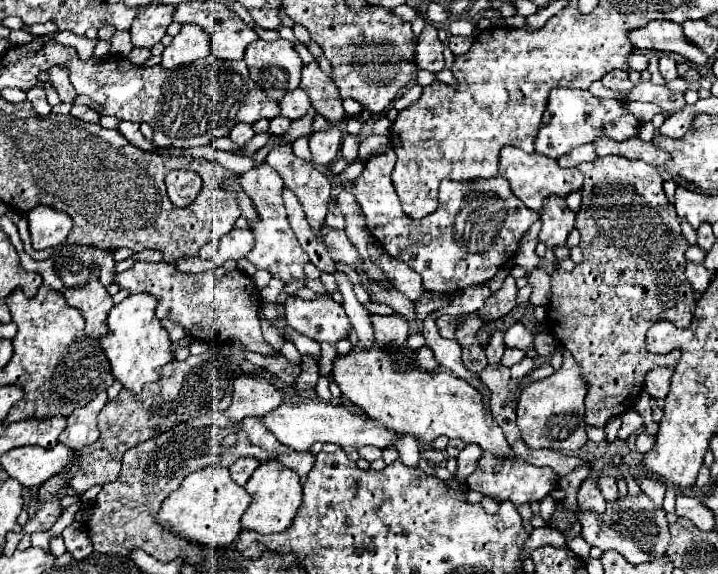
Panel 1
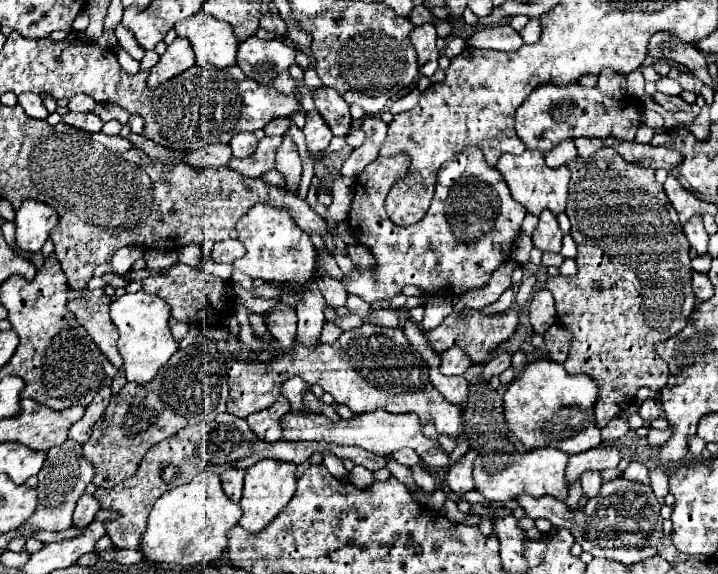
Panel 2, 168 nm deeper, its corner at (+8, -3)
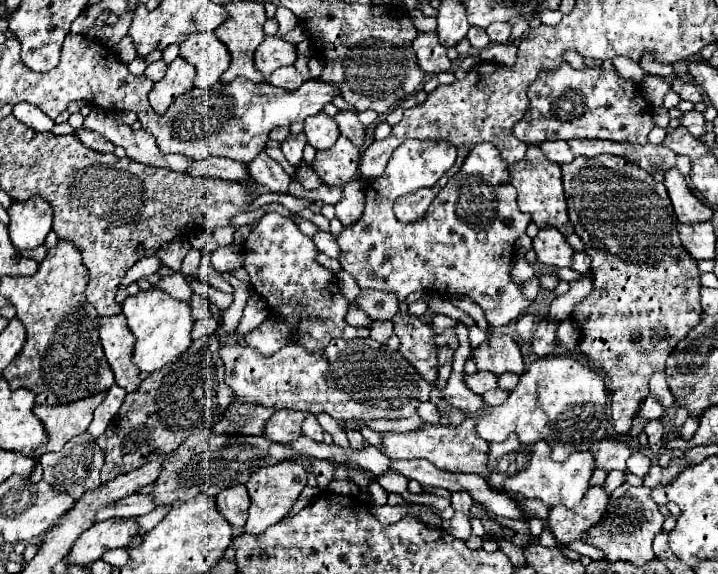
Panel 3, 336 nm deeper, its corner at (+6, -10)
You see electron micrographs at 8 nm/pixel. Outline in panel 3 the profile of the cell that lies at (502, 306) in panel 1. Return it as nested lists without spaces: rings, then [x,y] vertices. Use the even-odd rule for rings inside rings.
[[[488,336],[478,348],[472,350],[470,358],[476,362],[478,370],[488,370],[494,374],[524,372],[520,346],[512,336]]]

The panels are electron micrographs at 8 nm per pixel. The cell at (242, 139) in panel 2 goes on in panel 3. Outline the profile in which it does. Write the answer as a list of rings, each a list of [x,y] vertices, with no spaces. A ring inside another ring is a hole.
[[[262,150],[250,164],[248,164],[250,176],[268,186],[272,192],[286,192],[288,184],[290,184],[290,176],[282,170],[282,166],[278,162],[274,162],[266,150]]]

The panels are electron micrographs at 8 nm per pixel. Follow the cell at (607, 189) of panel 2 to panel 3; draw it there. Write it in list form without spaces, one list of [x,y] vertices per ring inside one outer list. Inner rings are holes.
[[[608,154],[594,158],[576,156],[570,164],[562,164],[560,168],[574,232],[580,236],[586,254],[592,258],[592,284],[600,284],[600,290],[608,290],[608,296],[602,298],[598,294],[600,290],[594,288],[574,306],[572,320],[582,330],[578,348],[584,360],[604,372],[606,388],[612,400],[612,426],[616,434],[624,434],[630,430],[640,404],[648,396],[650,376],[664,370],[668,354],[700,322],[700,270],[696,268],[696,260],[680,242],[678,222],[666,186],[656,182],[646,170],[640,170],[620,156]],[[636,330],[640,332],[638,338],[634,338]]]

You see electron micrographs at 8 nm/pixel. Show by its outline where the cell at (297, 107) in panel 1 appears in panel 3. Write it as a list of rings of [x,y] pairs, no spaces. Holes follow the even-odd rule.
[[[294,66],[290,68],[280,68],[272,74],[270,84],[278,86],[278,88],[286,88],[286,90],[296,90],[302,84],[302,76],[296,72]]]

